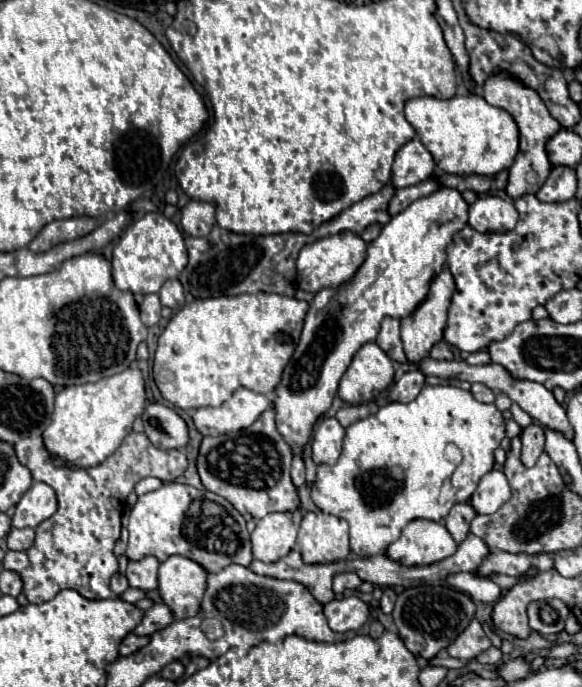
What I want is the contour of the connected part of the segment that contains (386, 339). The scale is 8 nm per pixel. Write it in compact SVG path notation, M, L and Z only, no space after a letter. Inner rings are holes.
M386 317L382 321L382 329L376 337L376 343L380 345L380 349L384 349L388 353L390 359L406 363L406 355L402 351L402 341L400 341L400 321L394 317Z

